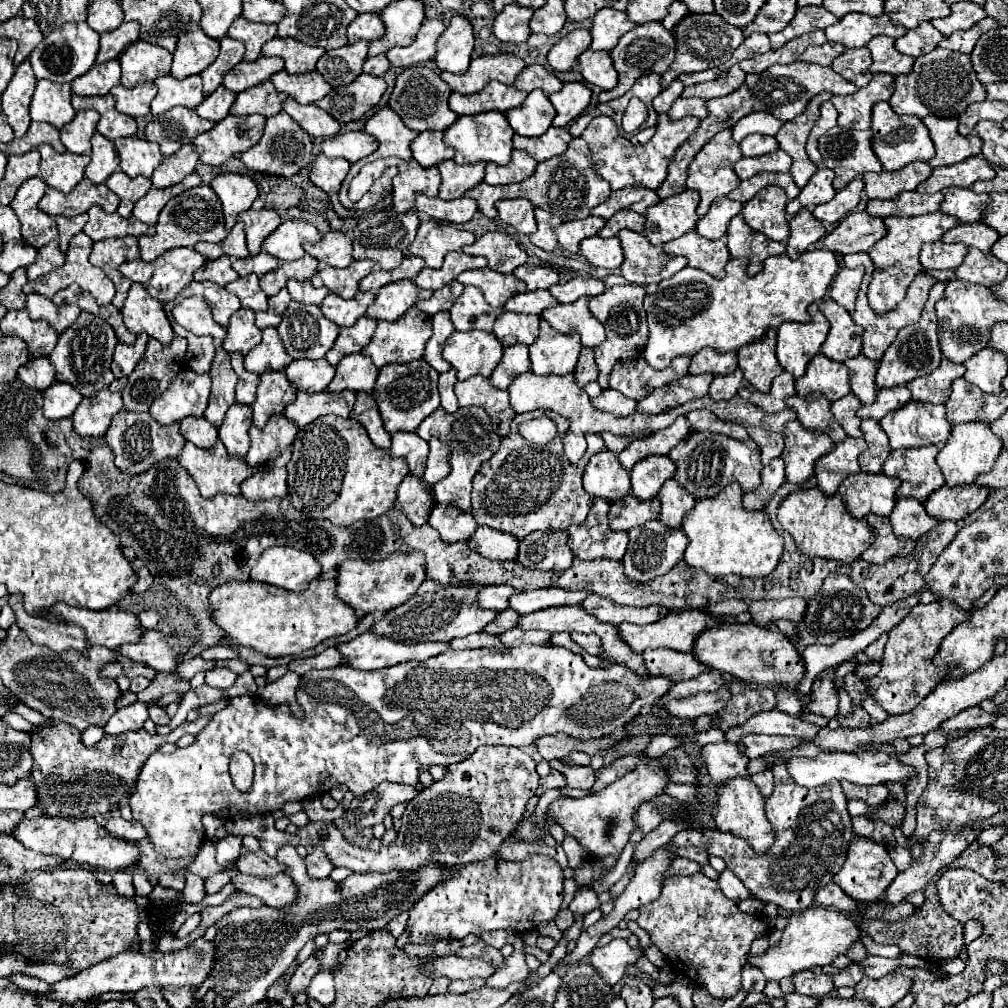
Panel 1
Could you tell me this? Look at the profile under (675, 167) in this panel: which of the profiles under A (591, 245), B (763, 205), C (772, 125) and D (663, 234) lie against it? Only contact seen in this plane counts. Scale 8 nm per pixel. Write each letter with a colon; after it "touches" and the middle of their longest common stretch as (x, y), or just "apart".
A: apart
B: apart
C: touches (759, 111)
D: touches (673, 195)

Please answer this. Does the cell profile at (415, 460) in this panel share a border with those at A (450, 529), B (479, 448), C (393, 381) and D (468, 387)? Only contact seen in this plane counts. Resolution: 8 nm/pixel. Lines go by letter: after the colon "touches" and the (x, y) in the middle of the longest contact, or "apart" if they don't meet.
A: apart
B: touches (420, 437)
C: touches (403, 430)
D: apart

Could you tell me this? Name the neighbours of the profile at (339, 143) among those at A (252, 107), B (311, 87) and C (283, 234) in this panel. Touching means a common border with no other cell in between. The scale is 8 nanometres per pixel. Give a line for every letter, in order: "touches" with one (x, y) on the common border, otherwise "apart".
A: apart
B: apart
C: apart

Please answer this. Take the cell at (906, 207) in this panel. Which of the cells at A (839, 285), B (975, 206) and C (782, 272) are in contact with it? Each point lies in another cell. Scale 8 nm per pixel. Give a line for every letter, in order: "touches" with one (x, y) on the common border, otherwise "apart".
A: apart
B: touches (941, 200)
C: apart

